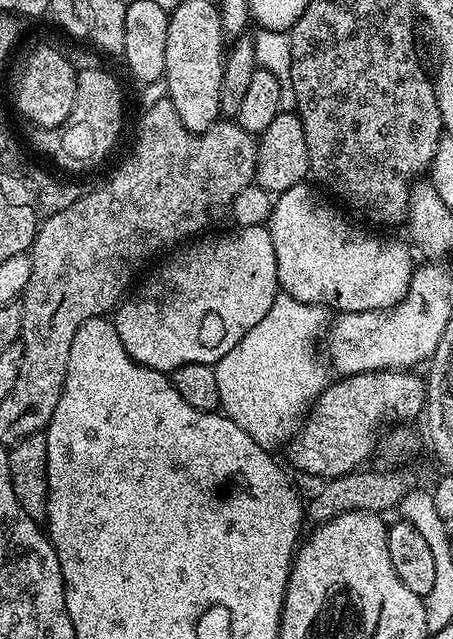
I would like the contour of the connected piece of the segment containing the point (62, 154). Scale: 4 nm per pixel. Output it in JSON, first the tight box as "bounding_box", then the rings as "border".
{"bounding_box":[33,66,125,172],"border":[[[97,66],[97,76],[85,76],[85,80],[77,80],[80,84],[85,84],[85,92],[81,92],[81,96],[75,94],[75,106],[63,123],[57,128],[37,128],[34,131],[33,140],[37,143],[38,150],[46,152],[59,167],[66,168],[69,172],[85,172],[88,168],[95,167],[116,146],[117,139],[121,136],[121,123],[125,120],[125,96],[121,93],[121,84],[116,80],[116,75],[108,71],[105,76],[101,76],[104,70],[104,67]]]}

